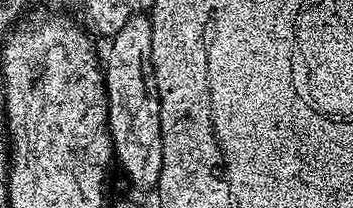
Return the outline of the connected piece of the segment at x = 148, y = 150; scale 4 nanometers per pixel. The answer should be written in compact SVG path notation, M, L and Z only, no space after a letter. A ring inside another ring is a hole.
M138 16L128 20L123 28L111 38L108 43L109 51L103 54L103 73L105 76L105 95L107 96L107 104L109 105L109 135L113 141L113 156L116 165L121 166L121 170L125 173L125 178L133 186L138 186L141 190L152 191L157 185L159 176L163 172L163 142L161 140L161 125L159 124L159 100L157 99L157 92L153 84L153 61L151 60L151 32L153 31L153 23L148 17Z

